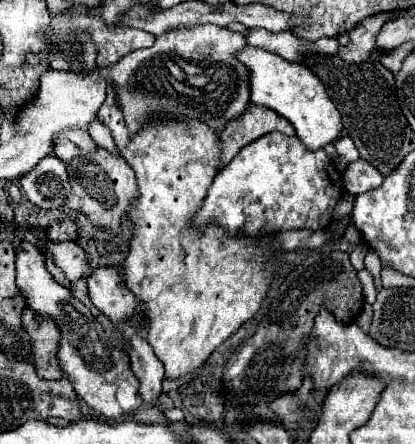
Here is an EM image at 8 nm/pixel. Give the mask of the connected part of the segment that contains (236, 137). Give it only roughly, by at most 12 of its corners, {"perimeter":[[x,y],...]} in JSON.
{"perimeter":[[246,106],[222,130],[224,166],[268,132],[294,136],[286,118]]}

